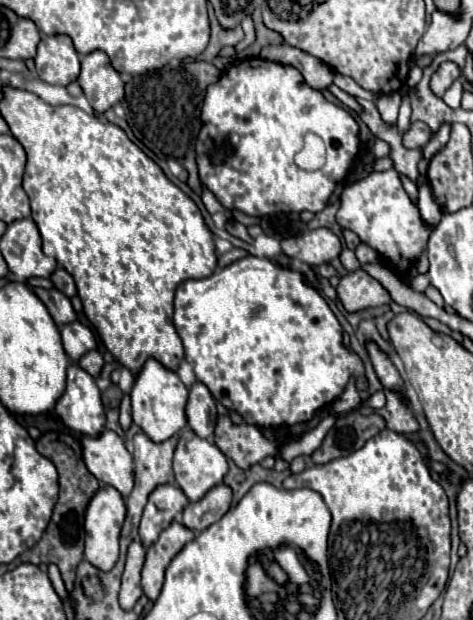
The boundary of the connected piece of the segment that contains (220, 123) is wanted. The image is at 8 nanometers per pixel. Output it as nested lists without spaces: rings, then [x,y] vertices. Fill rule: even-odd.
[[[259,57],[251,61],[245,59],[229,67],[217,83],[207,87],[201,107],[201,121],[203,125],[195,143],[199,179],[225,209],[237,209],[245,215],[265,217],[279,211],[323,211],[329,203],[335,183],[345,179],[353,159],[359,153],[359,127],[345,109],[333,105],[319,91],[311,89],[295,67],[265,61]],[[307,131],[319,135],[325,147],[329,147],[327,165],[315,173],[305,173],[293,163],[293,155],[302,150]]]

